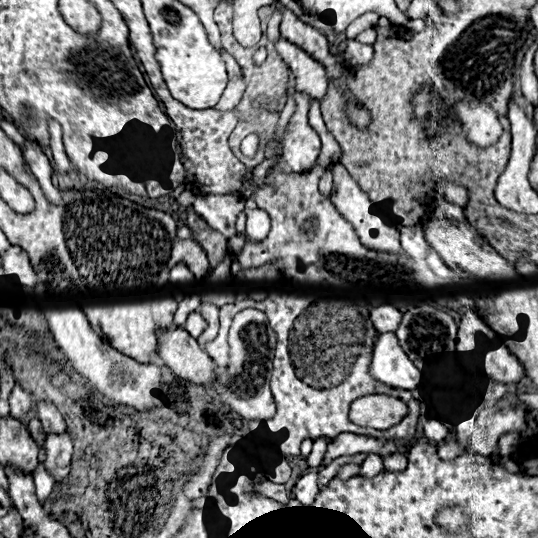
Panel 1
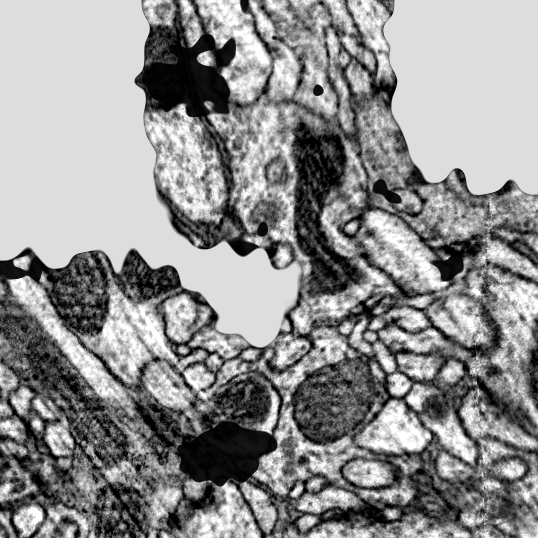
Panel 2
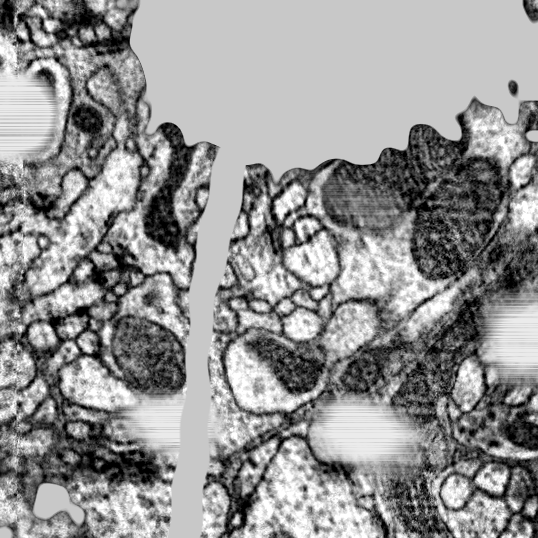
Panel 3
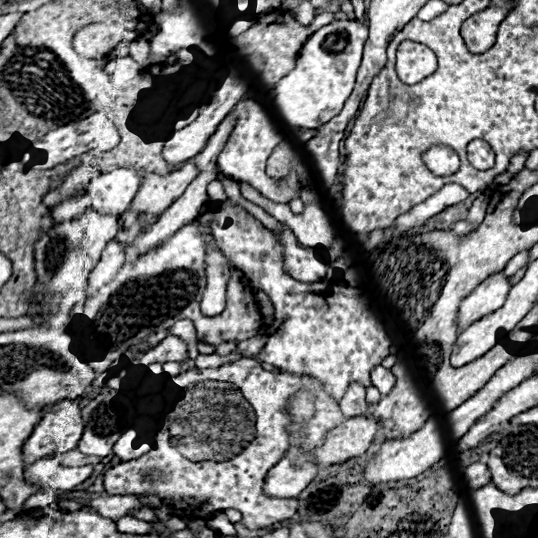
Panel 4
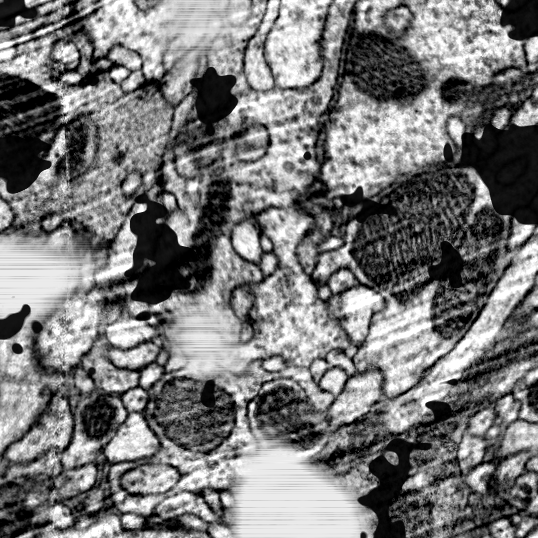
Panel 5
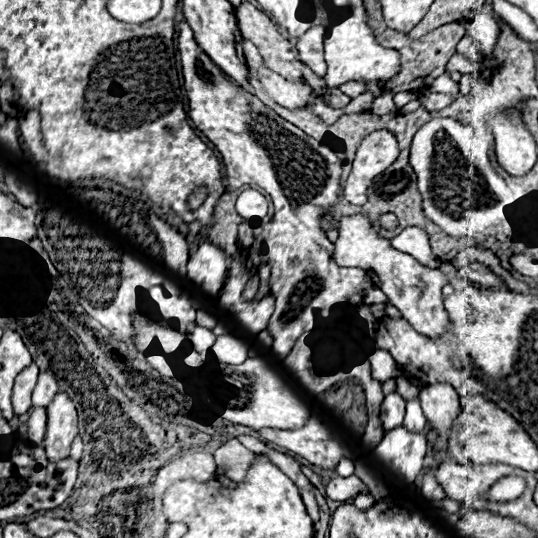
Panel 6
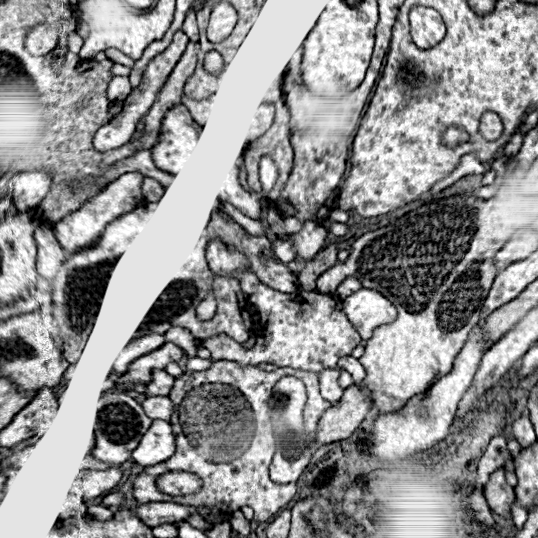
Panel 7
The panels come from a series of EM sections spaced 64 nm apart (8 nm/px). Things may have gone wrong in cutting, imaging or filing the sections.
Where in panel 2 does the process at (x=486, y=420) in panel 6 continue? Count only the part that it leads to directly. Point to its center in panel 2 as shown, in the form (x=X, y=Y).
(x=479, y=416)

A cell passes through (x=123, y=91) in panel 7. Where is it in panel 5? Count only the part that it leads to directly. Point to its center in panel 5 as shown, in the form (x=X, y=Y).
(x=135, y=80)

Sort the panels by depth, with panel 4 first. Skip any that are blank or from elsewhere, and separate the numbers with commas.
4, 7, 1, 5, 2, 3, 6

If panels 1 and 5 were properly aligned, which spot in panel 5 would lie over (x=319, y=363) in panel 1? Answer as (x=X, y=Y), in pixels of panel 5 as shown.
(x=203, y=431)

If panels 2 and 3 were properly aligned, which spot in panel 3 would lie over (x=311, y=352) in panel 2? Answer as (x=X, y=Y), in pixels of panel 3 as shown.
(x=169, y=303)

